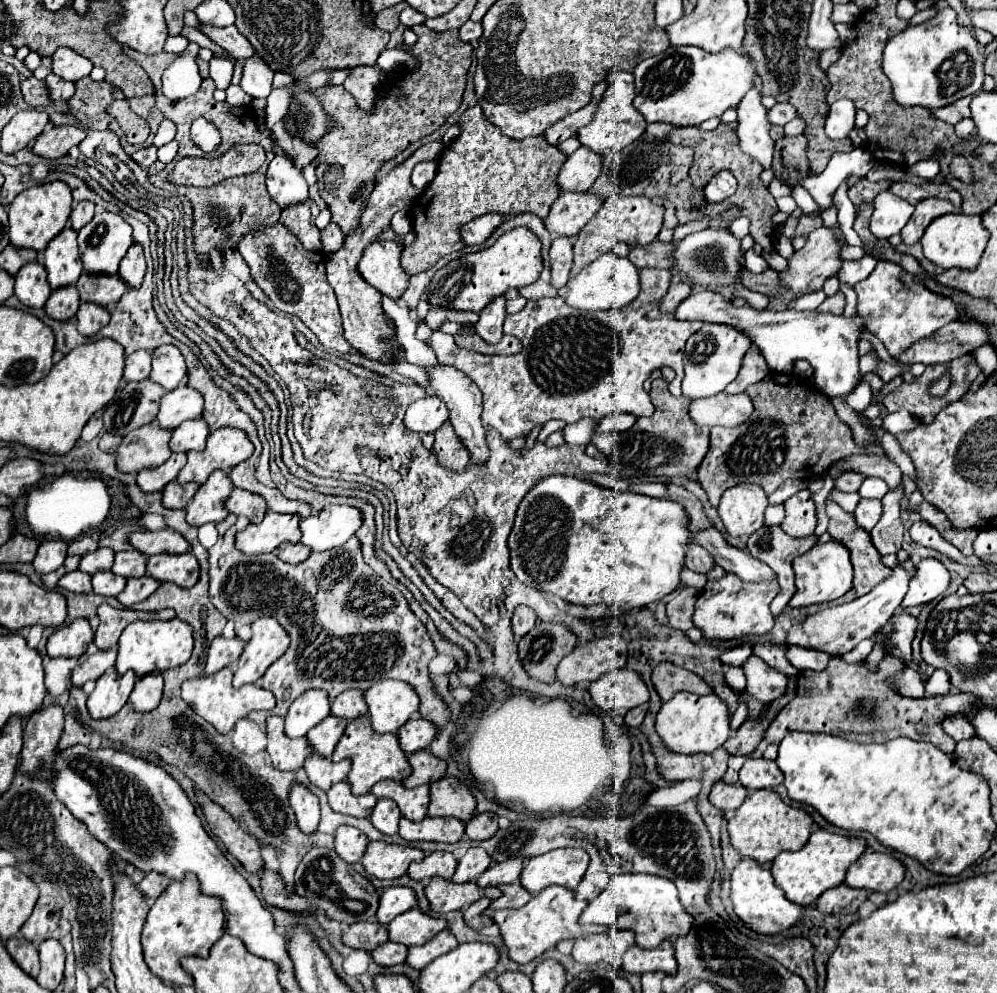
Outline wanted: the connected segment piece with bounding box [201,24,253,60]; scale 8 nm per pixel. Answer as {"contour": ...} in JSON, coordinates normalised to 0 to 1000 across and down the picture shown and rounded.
{"contour":[[[204,24],[202,32],[240,60],[248,60],[248,58],[254,56],[254,46],[250,46],[250,40],[244,34],[240,34],[240,30],[236,26],[216,28],[216,26],[206,26]]]}

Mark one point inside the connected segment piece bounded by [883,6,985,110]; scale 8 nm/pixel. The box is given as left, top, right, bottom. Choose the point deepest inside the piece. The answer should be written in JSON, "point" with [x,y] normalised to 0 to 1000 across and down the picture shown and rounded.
{"point":[914,59]}

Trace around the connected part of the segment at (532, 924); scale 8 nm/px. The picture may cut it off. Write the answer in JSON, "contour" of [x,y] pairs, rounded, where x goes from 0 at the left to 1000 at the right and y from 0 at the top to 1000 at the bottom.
{"contour":[[[549,892],[541,900],[537,900],[527,912],[517,916],[488,916],[486,920],[494,924],[496,931],[503,935],[503,943],[511,955],[513,967],[521,971],[529,971],[535,965],[543,963],[547,957],[559,953],[561,947],[567,945],[581,945],[585,941],[601,941],[609,939],[609,933],[603,931],[581,931],[581,922],[587,916],[589,906],[579,906],[577,898],[565,892]]]}

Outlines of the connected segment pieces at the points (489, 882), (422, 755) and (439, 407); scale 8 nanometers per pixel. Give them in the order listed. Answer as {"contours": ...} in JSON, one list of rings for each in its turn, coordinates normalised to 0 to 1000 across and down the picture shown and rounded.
{"contours":[[[[511,864],[507,868],[492,870],[478,886],[480,892],[498,892],[498,890],[515,890],[521,888],[525,876],[525,864]]],[[[430,755],[414,757],[410,761],[410,769],[414,771],[414,777],[412,777],[410,783],[406,783],[408,794],[438,788],[448,779],[448,767],[438,763],[438,761],[434,761]]],[[[428,399],[414,405],[406,415],[406,429],[416,435],[436,435],[450,421],[446,405],[438,399]]]]}

